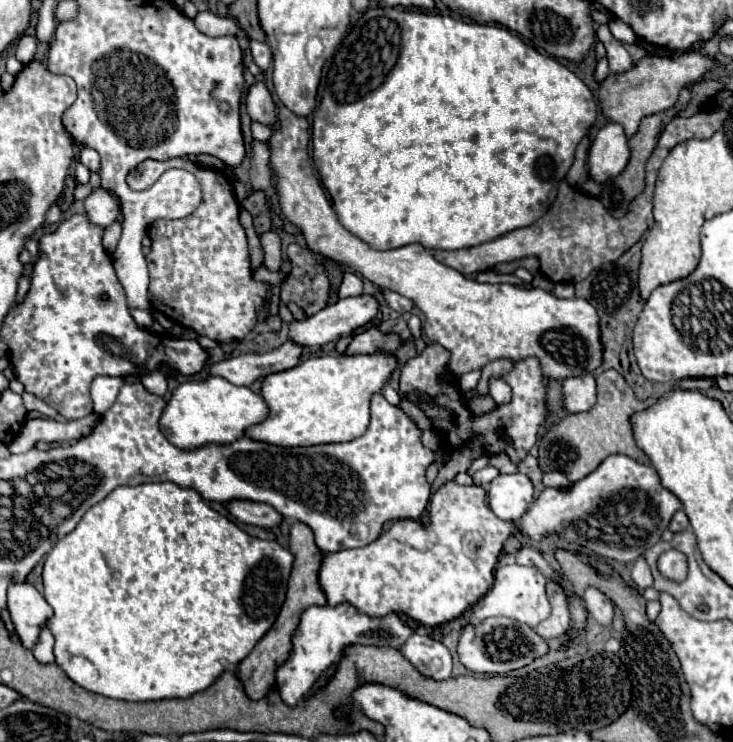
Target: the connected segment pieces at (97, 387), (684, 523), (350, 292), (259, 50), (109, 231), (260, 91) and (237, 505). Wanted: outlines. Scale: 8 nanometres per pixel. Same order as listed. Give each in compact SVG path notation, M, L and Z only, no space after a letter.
M97 377L91 387L91 399L97 415L103 415L117 399L123 379L119 377Z
M677 511L677 513L673 515L669 529L671 529L673 533L681 533L681 531L687 531L687 529L689 529L689 519L687 519L685 511Z
M345 273L343 275L343 283L339 287L339 297L353 297L353 295L361 295L363 291L363 281L355 275L355 273Z
M251 41L251 55L253 55L253 61L263 71L267 71L267 67L271 63L271 49L269 49L269 45L261 43L261 41Z
M115 221L115 223L109 225L109 227L105 229L105 233L103 233L103 249L105 249L109 255L113 255L115 247L117 247L117 243L119 243L119 237L121 237L121 223Z
M255 83L253 87L249 87L245 103L247 103L247 113L253 121L267 125L271 129L275 127L275 103L263 83Z
M231 501L229 513L241 523L259 525L265 529L273 529L273 527L281 525L281 521L283 521L283 515L277 513L273 507L269 507L265 503L253 503L253 501Z

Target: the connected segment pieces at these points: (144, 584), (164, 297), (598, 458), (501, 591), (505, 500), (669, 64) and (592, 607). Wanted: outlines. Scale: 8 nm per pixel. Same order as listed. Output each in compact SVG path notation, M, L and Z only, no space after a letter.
M171 481L145 483L137 487L117 487L103 501L93 505L81 519L75 531L63 537L45 557L43 567L43 595L53 607L55 615L47 627L55 637L55 663L67 673L67 677L79 687L123 701L155 701L171 697L191 697L197 691L207 689L223 671L241 663L257 645L257 641L275 623L277 613L285 601L287 579L291 573L293 555L277 541L263 541L241 531L233 521L211 509L203 497L193 489L183 489Z
M177 157L177 159L169 159L169 161L151 161L149 159L149 161L139 163L127 175L127 185L135 191L149 189L163 175L163 171L167 171L171 167L187 169L201 181L203 201L197 207L197 211L193 215L189 215L187 219L155 221L153 231L149 227L147 233L153 241L151 253L147 255L147 267L149 267L149 277L151 277L151 283L149 283L151 303L159 313L167 315L169 319L173 319L173 321L177 321L177 323L193 329L193 331L197 331L199 335L205 335L205 337L217 341L219 345L239 341L249 331L253 331L253 327L257 325L257 319L259 319L257 311L265 303L267 287L253 279L249 249L247 249L247 235L239 223L239 203L235 199L231 181L221 171L215 171L215 169L205 167L201 163L195 163L187 157Z
M613 369L597 375L597 403L591 411L567 415L561 423L553 425L539 441L539 467L543 471L561 471L571 483L583 479L599 467L599 463L611 453L627 455L639 463L649 463L649 457L637 447L633 439L631 415L649 409L657 397L637 401L631 387Z
M517 563L497 567L495 583L487 591L487 595L483 595L481 601L473 607L471 623L479 623L487 617L501 615L501 617L509 617L519 623L525 623L529 627L535 627L543 619L547 619L549 611L551 611L547 595L545 595L545 583L547 583L547 579L541 575L541 571L537 571L537 567L523 567Z
M523 473L499 475L489 487L489 507L499 519L515 521L519 519L533 501L531 479Z
M687 51L677 57L645 57L625 73L607 75L607 79L601 83L599 89L601 111L607 117L607 121L621 123L625 127L625 133L631 137L637 131L643 117L673 107L679 97L679 91L687 85L701 81L703 73L711 71L711 67L715 67L713 57L693 53L693 51Z
M589 587L583 595L585 605L591 613L591 617L599 623L599 625L611 625L613 623L613 615L615 615L615 605L611 599L607 599L601 591Z

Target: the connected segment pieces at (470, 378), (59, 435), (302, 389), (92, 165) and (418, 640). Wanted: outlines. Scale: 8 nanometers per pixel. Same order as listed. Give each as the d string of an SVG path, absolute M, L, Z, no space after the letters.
M480 370L472 371L460 376L457 379L457 385L459 387L459 390L465 393L472 389L475 389L480 377L481 377Z
M93 413L65 423L59 423L55 419L43 419L43 417L35 417L29 419L19 435L7 445L11 453L25 453L29 449L35 447L35 443L43 441L43 443L61 443L61 441L70 441L81 439L85 435L89 435L89 431L93 431L93 427L97 425L99 417L95 417Z
M385 351L355 357L309 357L297 367L267 375L261 395L269 405L269 417L247 429L247 437L281 447L307 447L343 443L361 437L369 425L369 401L389 383L397 369L397 357Z
M83 147L81 153L79 153L79 161L89 169L89 171L101 171L101 157L95 149L89 149L89 147Z
M413 633L405 645L401 647L401 653L417 667L417 671L421 671L425 677L433 677L433 679L447 679L451 675L451 653L449 649L431 639L429 635L419 635Z

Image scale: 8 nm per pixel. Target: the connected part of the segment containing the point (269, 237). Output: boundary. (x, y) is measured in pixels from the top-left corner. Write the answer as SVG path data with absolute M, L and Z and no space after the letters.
M273 231L263 233L261 245L265 251L265 263L263 265L269 271L279 271L279 267L281 267L281 239L279 239L279 235Z

